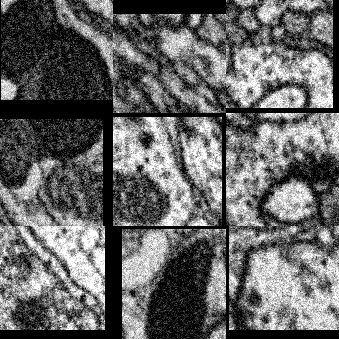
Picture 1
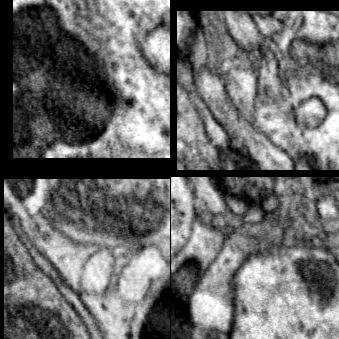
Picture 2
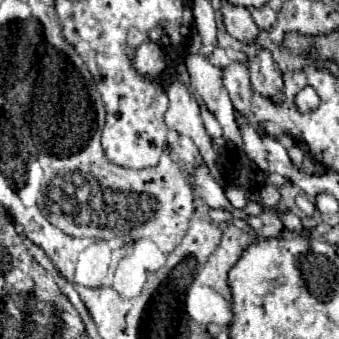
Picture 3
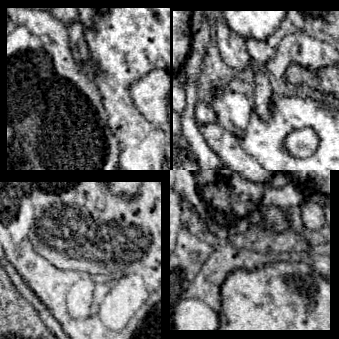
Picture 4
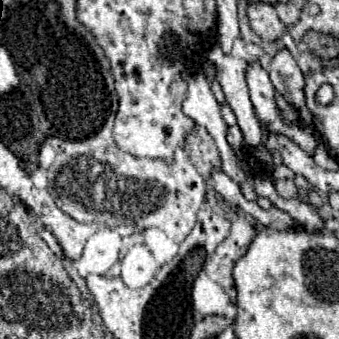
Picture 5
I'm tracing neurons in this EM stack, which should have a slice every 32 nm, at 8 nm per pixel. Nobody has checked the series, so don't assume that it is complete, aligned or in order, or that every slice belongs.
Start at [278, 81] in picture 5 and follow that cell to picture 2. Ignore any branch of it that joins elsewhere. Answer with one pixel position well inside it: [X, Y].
[271, 84]

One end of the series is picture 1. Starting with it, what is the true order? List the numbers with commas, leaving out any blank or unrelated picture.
1, 4, 2, 3, 5

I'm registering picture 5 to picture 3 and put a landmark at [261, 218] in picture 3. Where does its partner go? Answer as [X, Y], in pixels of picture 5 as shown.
[272, 211]

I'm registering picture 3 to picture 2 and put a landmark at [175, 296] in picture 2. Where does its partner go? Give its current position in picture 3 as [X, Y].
[174, 289]

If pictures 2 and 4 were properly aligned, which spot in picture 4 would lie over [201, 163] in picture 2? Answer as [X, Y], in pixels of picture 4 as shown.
[181, 170]

